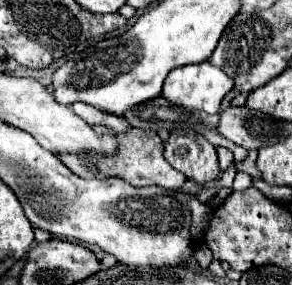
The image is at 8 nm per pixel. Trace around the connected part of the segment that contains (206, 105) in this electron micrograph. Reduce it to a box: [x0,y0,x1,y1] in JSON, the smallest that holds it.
[163,61,233,113]

